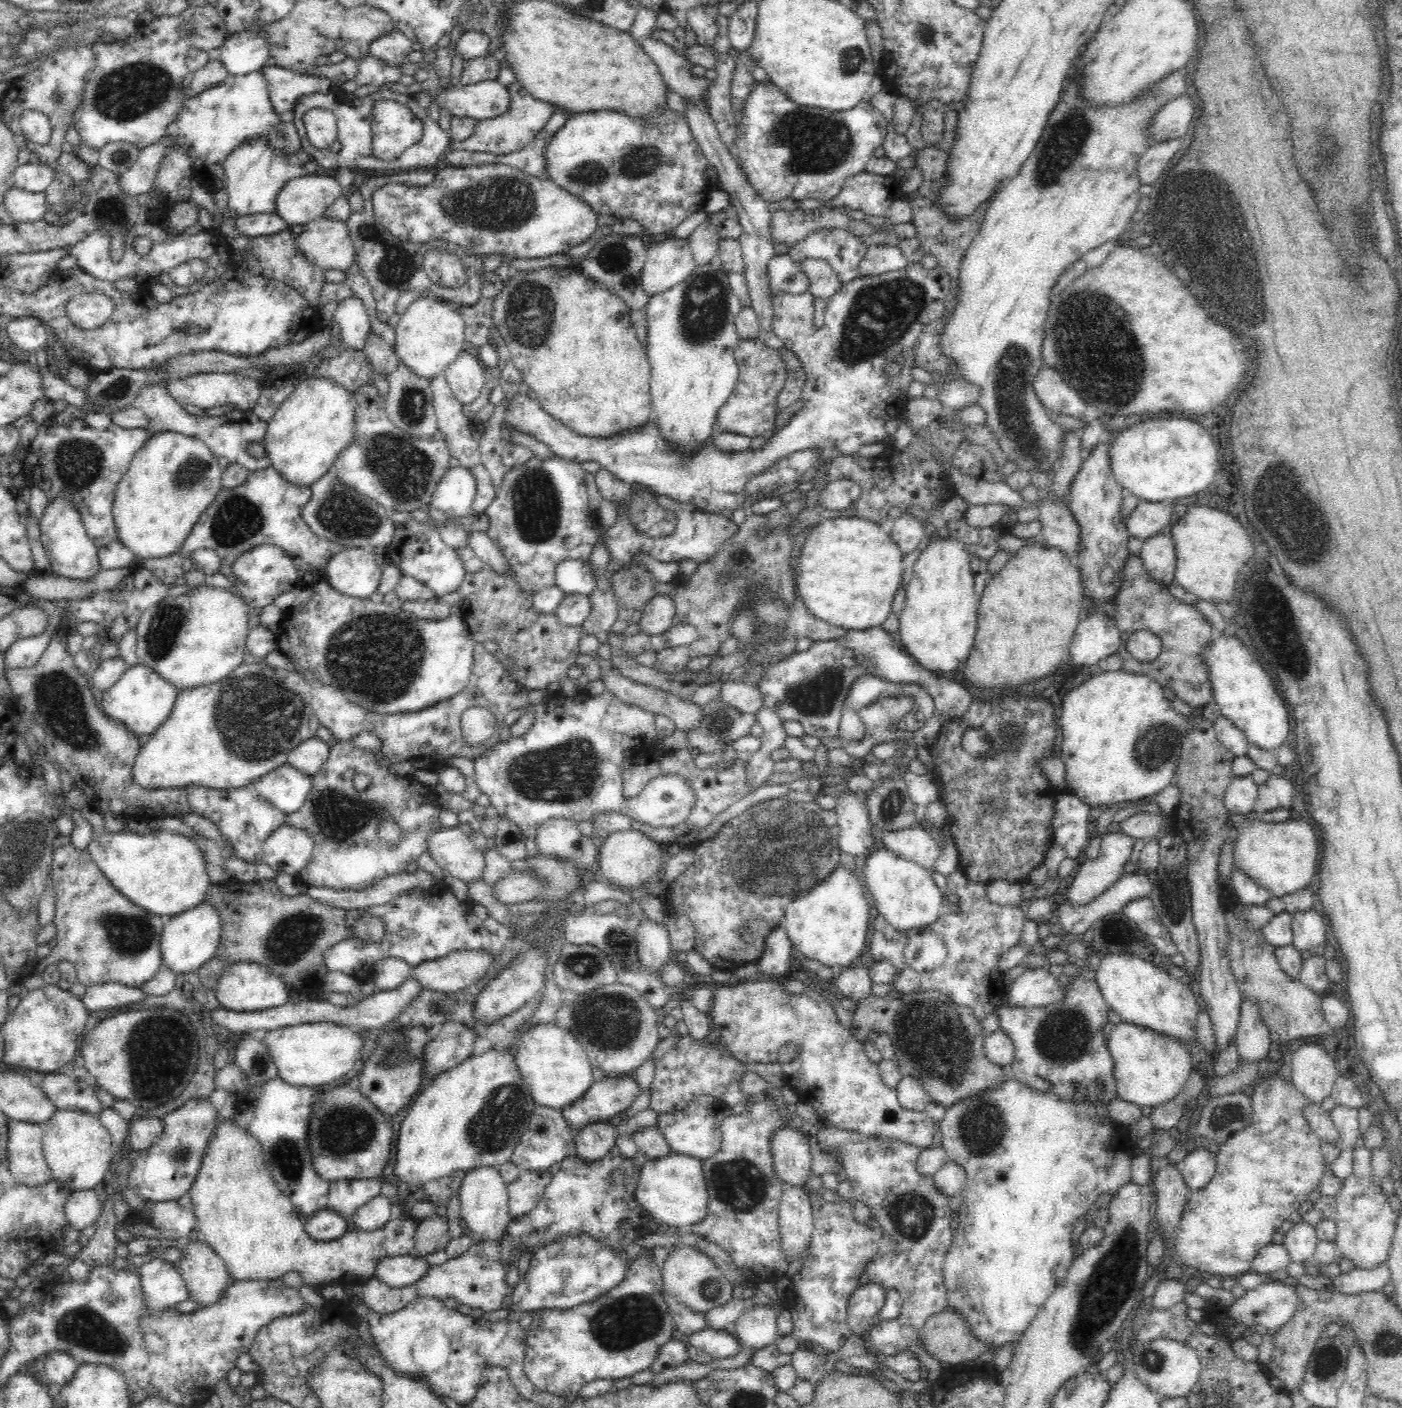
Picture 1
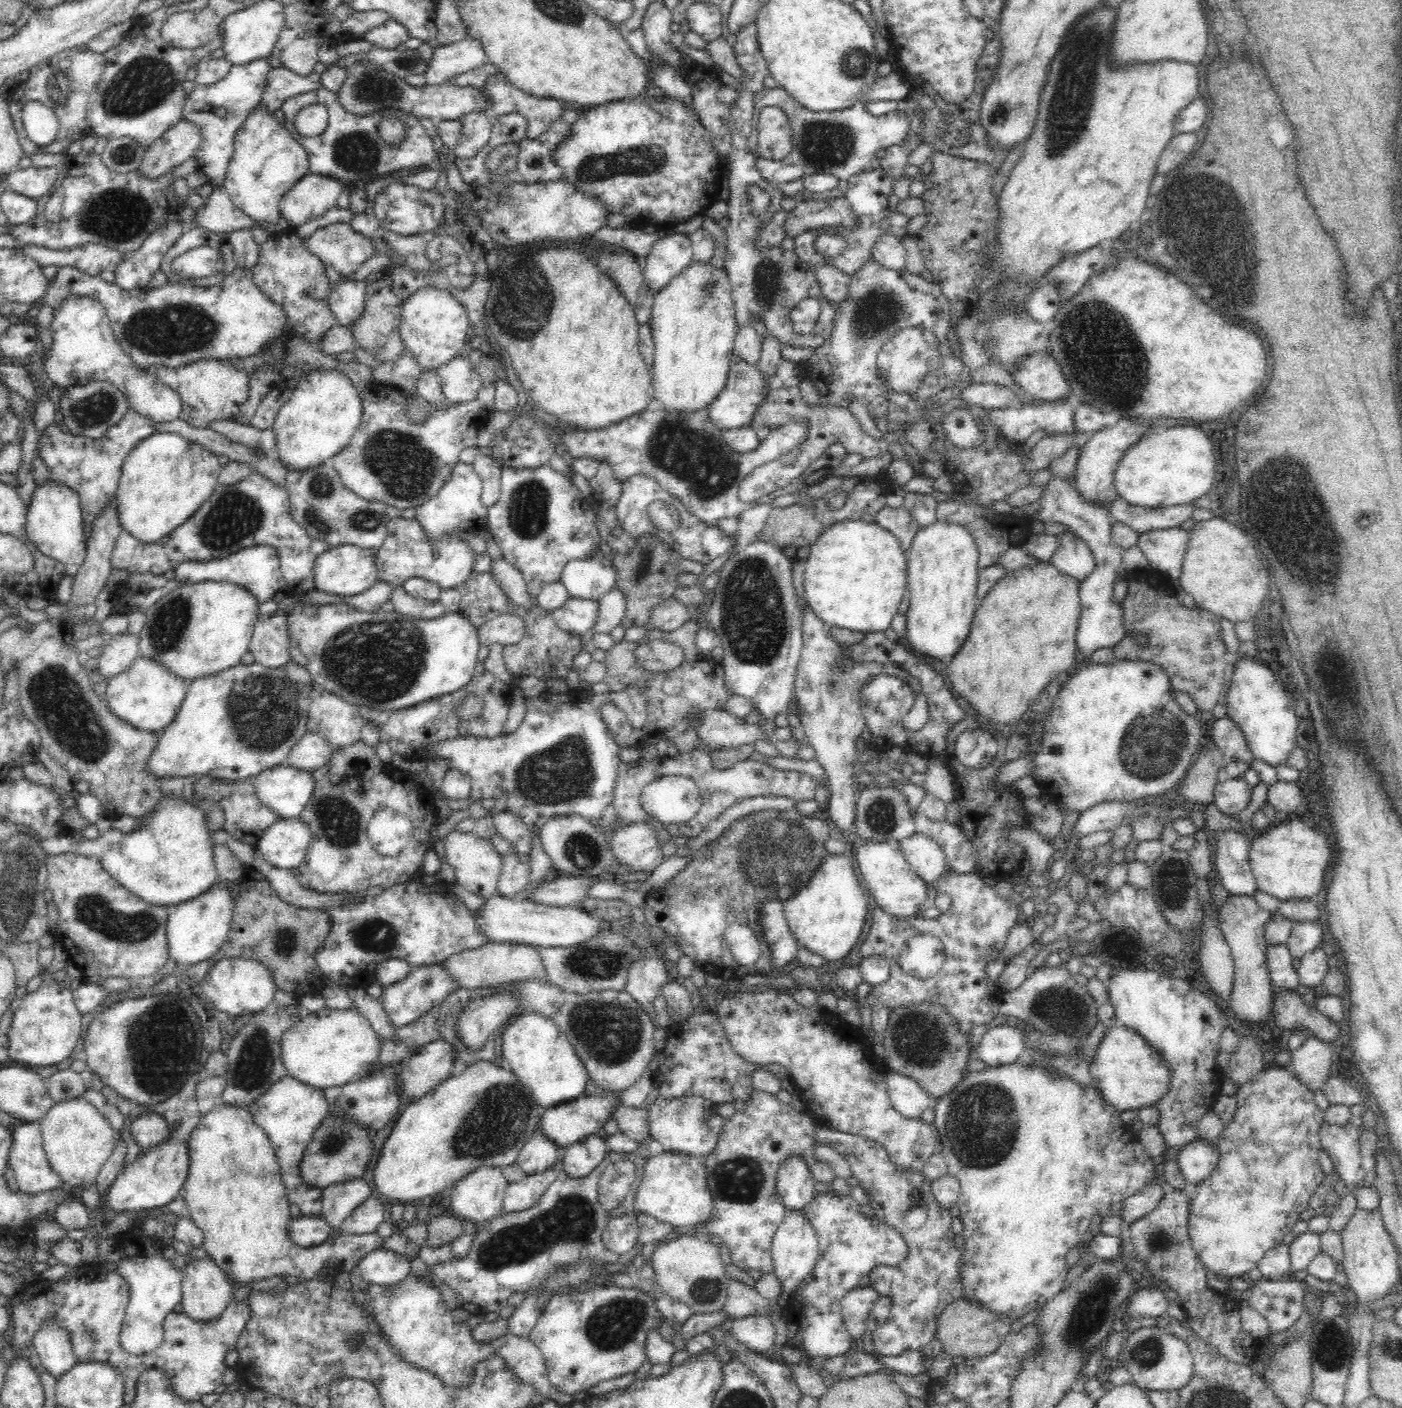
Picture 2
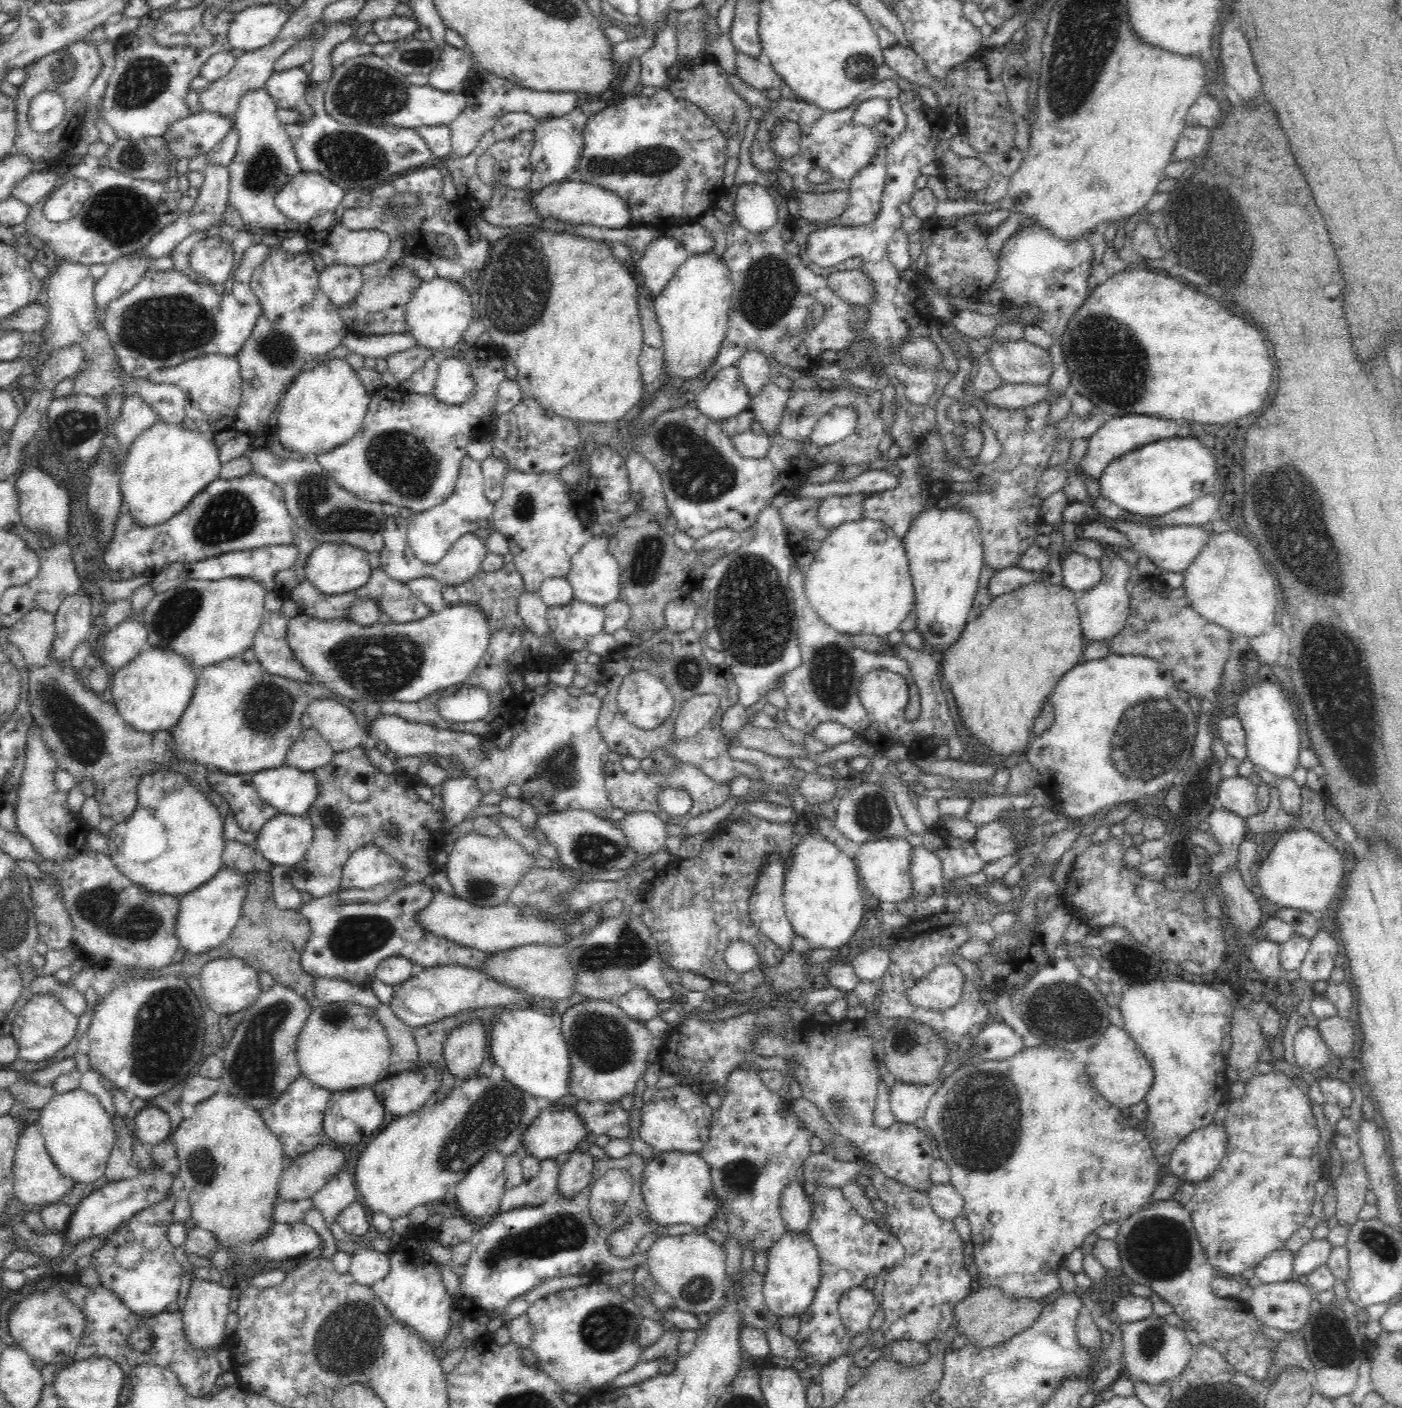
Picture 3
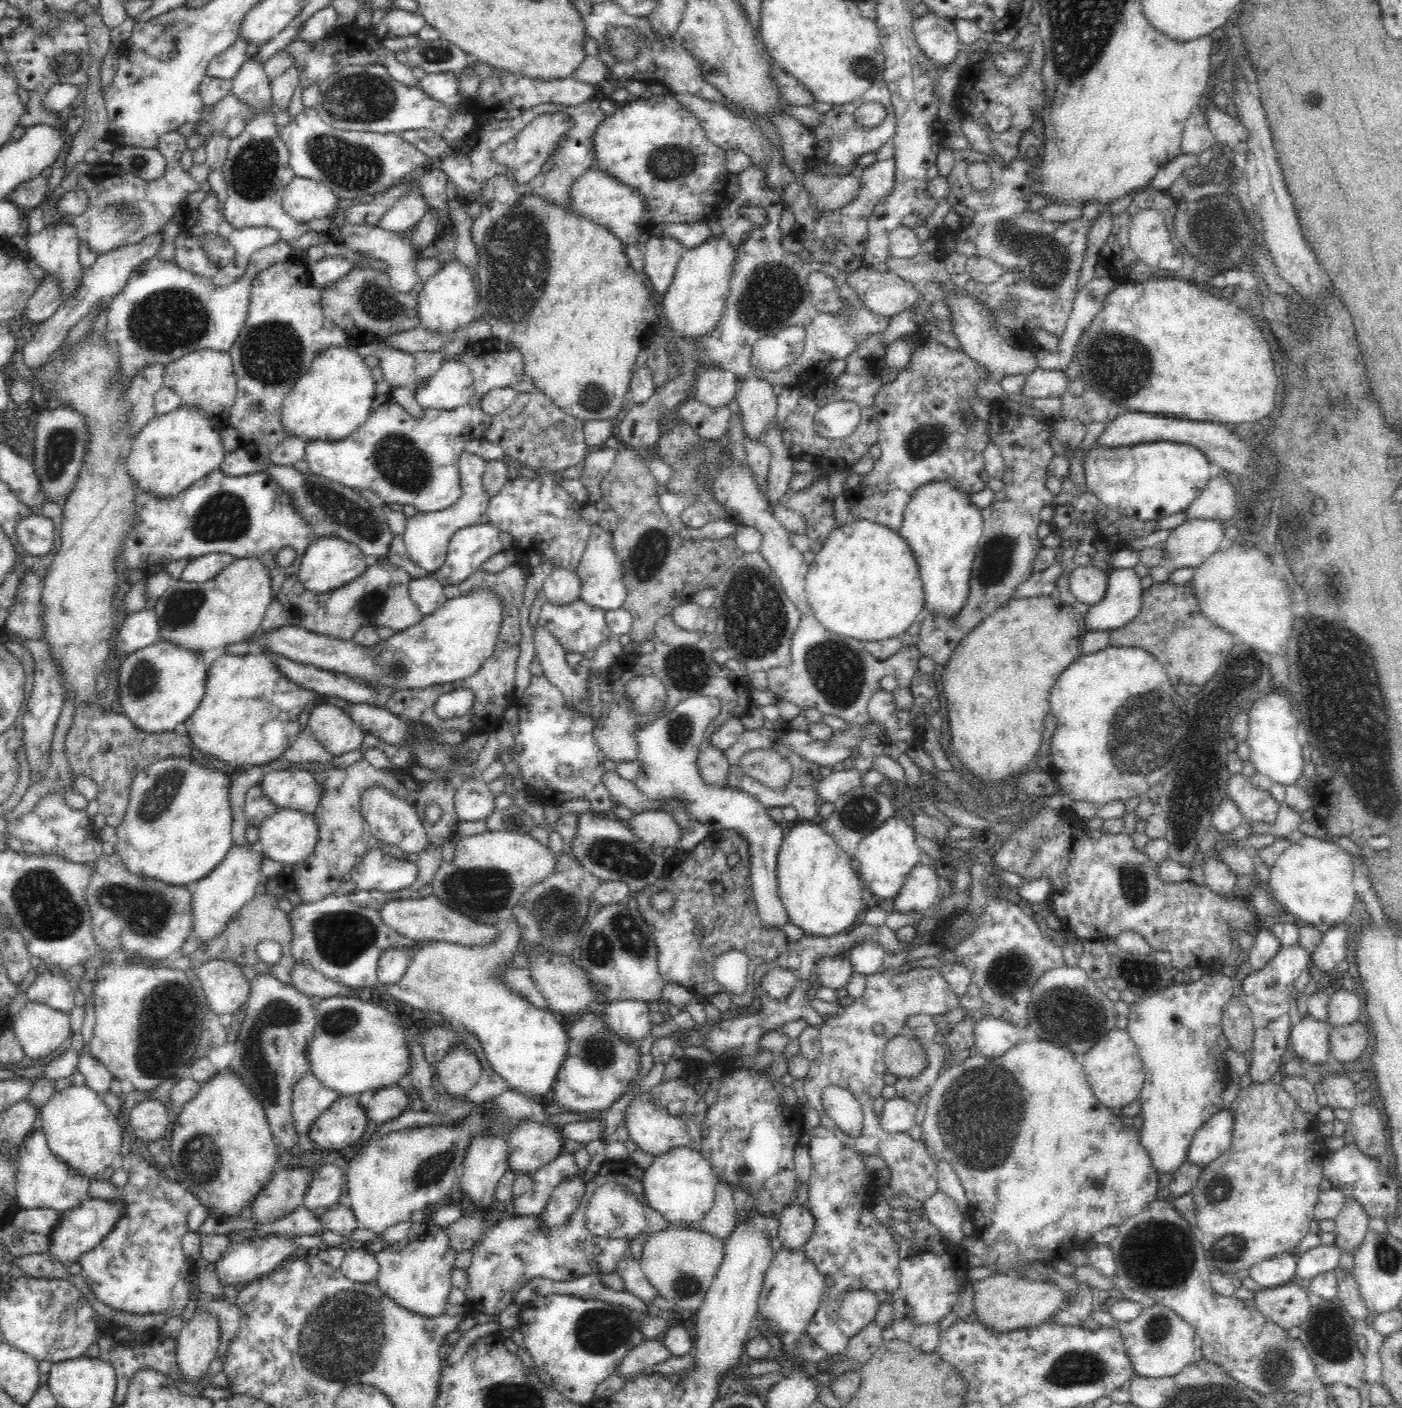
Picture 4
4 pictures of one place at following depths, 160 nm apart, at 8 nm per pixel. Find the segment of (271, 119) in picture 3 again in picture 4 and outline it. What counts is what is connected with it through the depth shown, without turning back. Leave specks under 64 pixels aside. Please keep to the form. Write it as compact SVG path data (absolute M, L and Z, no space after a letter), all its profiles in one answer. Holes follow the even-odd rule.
M256 53L242 64L240 70L233 76L231 93L246 104L262 111L268 108L271 97L271 86L264 73L264 63L256 59ZM258 112L243 127L240 135L230 139L226 160L220 169L226 181L224 202L221 205L222 217L230 223L230 228L234 229L252 226L278 229L280 240L290 246L291 260L308 269L310 263L302 256L302 249L291 246L294 240L310 230L308 223L290 218L282 206L283 190L295 176L289 165L288 149L280 138L279 129L275 124L275 115Z

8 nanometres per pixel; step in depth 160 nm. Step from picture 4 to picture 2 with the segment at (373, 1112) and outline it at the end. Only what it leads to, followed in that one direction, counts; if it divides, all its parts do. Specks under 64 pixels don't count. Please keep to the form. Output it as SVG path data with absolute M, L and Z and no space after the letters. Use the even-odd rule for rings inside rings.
M435 1040L402 1062L398 1068L400 1097L419 1099L447 1080L454 1066L453 1048L449 1042Z

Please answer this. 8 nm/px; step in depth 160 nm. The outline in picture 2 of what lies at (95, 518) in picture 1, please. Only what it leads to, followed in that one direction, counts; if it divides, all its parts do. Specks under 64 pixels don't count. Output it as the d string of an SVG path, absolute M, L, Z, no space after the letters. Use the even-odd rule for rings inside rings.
M128 404L122 420L110 426L106 434L97 439L72 436L57 419L45 428L38 444L40 457L52 481L67 485L78 494L83 525L87 531L91 530L97 514L102 512L107 503L112 501L112 504L117 505L115 499L125 459L138 442L155 431L155 424L151 418L140 414Z

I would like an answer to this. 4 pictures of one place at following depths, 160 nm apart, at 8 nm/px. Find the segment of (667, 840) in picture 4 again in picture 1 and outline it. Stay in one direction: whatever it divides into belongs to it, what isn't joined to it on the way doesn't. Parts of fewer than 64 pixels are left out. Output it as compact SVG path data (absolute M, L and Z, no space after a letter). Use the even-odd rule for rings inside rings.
M638 830L612 833L599 847L599 875L615 887L640 888L652 876L661 873L661 846Z

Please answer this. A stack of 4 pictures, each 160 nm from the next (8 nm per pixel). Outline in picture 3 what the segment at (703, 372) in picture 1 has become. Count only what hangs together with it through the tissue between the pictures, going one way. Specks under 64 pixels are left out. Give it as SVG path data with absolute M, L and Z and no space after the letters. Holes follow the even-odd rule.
M713 251L689 255L660 294L653 297L657 321L663 334L666 374L674 385L696 380L708 370L726 334L733 295L731 272L722 257Z

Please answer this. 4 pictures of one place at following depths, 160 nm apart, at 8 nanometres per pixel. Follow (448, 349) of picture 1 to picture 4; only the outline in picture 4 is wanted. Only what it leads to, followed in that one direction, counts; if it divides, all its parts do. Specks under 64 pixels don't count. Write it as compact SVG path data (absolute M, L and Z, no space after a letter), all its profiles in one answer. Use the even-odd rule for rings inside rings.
M457 258L441 264L439 270L418 288L418 316L420 325L432 332L452 332L472 322L478 315L478 282L472 269Z

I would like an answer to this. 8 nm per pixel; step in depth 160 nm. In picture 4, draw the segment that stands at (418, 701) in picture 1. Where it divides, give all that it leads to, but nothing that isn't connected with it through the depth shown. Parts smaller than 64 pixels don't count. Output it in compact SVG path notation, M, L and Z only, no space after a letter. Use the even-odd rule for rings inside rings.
M480 588L470 593L447 599L444 606L426 615L418 624L401 630L392 637L378 641L373 647L360 647L354 639L340 640L310 633L297 622L268 632L260 630L246 638L252 651L271 656L286 657L302 666L347 674L376 684L376 688L392 686L395 690L426 688L446 684L472 676L482 668L498 642L504 607L496 593Z

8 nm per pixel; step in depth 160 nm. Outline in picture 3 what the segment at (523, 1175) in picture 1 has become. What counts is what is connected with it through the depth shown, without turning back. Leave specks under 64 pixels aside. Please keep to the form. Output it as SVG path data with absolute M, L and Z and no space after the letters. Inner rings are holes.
M546 1159L540 1164L539 1173L530 1180L522 1181L518 1186L505 1190L499 1210L508 1212L522 1207L538 1206L549 1201L556 1193L561 1165L556 1159Z

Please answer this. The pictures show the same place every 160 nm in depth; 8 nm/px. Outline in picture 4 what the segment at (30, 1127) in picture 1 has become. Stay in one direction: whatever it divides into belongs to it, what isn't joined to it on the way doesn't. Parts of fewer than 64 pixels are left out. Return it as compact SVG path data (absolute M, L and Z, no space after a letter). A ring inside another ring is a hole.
M39 1126L23 1140L23 1145L19 1148L15 1179L17 1201L24 1210L47 1208L62 1214L92 1198L89 1195L92 1178L80 1174L75 1168L60 1160L49 1149L45 1132Z

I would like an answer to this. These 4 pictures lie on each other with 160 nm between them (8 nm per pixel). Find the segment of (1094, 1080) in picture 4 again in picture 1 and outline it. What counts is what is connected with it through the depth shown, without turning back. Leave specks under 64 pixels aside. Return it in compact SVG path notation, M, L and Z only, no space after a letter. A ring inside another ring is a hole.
M1123 1021L1116 1024L1107 1039L1106 1047L1114 1063L1114 1096L1140 1108L1154 1108L1172 1100L1183 1091L1182 1088L1194 1069L1190 1063L1190 1053L1180 1041L1135 1024Z

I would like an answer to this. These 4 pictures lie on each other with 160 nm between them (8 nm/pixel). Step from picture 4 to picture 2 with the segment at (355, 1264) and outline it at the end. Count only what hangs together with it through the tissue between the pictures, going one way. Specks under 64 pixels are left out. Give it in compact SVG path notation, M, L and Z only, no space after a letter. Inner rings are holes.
M380 1248L360 1258L356 1268L363 1284L392 1286L410 1272L410 1261L391 1249Z

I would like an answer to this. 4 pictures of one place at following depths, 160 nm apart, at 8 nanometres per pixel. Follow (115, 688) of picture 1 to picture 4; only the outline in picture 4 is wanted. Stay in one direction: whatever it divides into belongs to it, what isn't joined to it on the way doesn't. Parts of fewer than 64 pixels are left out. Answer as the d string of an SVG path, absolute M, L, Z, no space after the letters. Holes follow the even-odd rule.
M160 640L127 654L119 668L119 693L124 714L147 733L173 731L177 724L188 720L202 702L205 693L206 677L209 667L204 663L202 653L182 648L170 640Z

